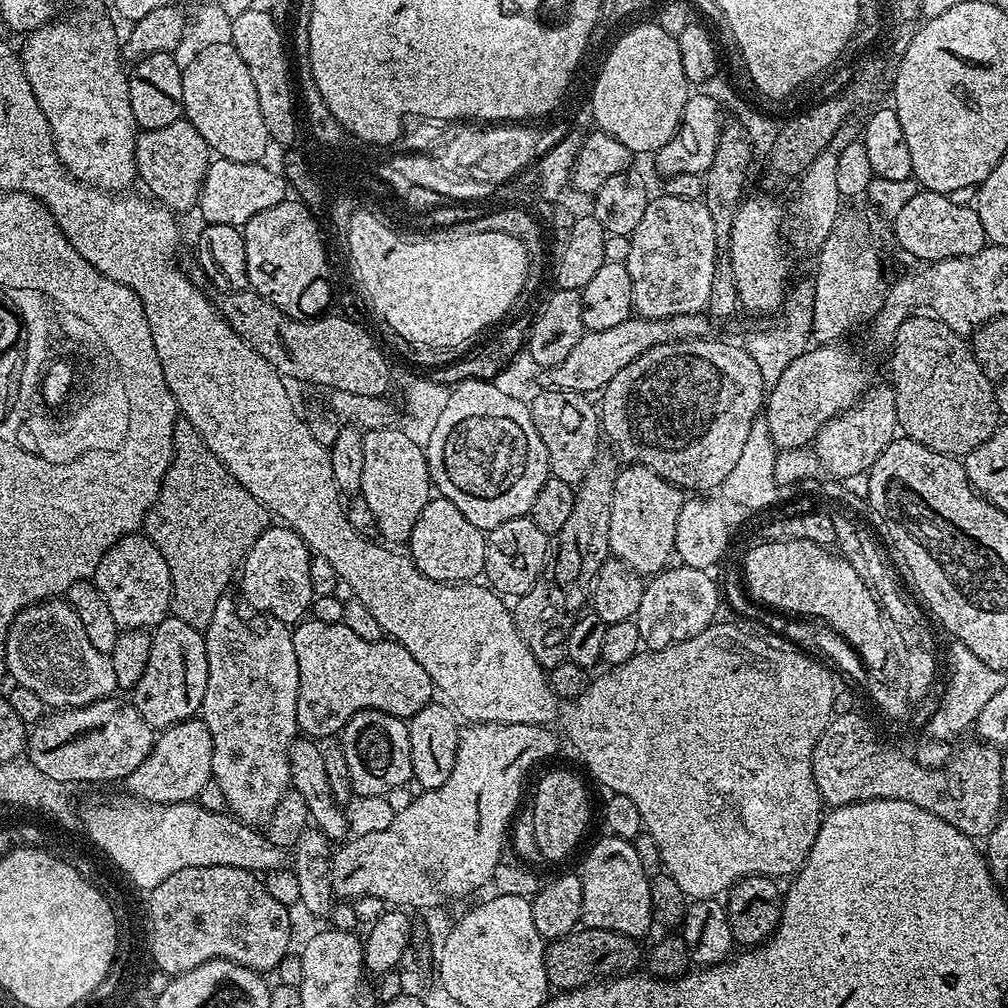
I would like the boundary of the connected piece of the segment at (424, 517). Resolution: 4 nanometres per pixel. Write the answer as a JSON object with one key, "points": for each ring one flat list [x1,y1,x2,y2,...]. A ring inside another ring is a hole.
{"points":[[436,494,422,506,422,514,418,514,418,522,414,522,414,530,410,534,406,548,416,569,426,578,434,578,443,584,462,584,472,582,483,573,486,546,485,533,454,502,445,496]]}

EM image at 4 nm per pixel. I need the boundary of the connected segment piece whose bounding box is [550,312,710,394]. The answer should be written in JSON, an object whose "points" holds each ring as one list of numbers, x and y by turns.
{"points":[[695,312,665,320,630,318,626,322,618,322,618,326,610,326,610,330,585,331,578,346,570,350,570,355,562,362,558,362,556,368,551,369,551,387,561,388,563,392,599,393,608,385,610,378,618,374,618,370,630,366,630,362,646,354,646,350,663,344,674,344,677,340,699,340,707,337,708,324,710,320,704,312]]}

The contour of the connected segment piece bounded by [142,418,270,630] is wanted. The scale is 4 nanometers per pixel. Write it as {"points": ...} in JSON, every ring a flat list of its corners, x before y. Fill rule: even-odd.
{"points":[[177,419,172,439,172,461,164,475,158,498,152,508,144,515,143,535,150,537,154,546,162,550,162,558,166,558,166,566,170,566,172,579,171,615,182,618,186,626,194,626,201,630,210,626,214,618,214,610,218,602,225,599,228,583,237,575,243,565,244,556,258,542,261,534,270,526,270,513,232,477,230,470,202,442,198,430,190,426,186,419]]}

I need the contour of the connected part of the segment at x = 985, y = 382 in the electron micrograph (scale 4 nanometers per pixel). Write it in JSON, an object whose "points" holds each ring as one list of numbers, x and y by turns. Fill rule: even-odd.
{"points":[[916,314,908,315,907,318,896,327,896,335,891,337,890,340,890,344,892,344,892,357,888,360,888,368,892,371,890,387,894,394,894,402,896,403,896,422,899,431,903,433,907,439,918,442,938,454,963,458,968,455,970,450,974,450,982,442,986,442,986,438,988,438,996,428,1000,427,1002,423,1000,407,996,401,996,388,992,381,988,380,986,374,983,373,982,366,975,360,975,354,972,353,971,343,969,343,965,337,954,334,954,330,950,330,950,326,946,326,944,321,937,318,935,315,923,315,924,316,916,316]]}

